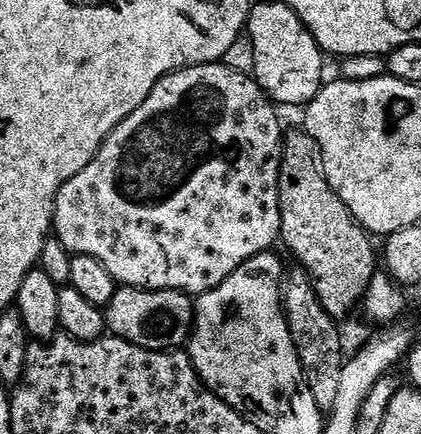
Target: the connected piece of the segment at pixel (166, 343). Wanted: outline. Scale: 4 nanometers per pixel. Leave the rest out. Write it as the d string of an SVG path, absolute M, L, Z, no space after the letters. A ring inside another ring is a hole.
M126 285L117 288L115 299L111 299L103 312L112 336L135 347L167 353L190 344L190 337L194 334L194 306L194 298L178 289L136 289Z

